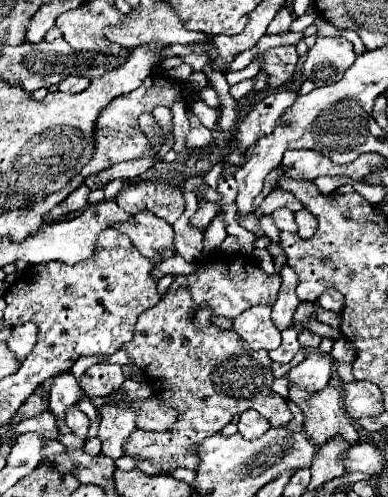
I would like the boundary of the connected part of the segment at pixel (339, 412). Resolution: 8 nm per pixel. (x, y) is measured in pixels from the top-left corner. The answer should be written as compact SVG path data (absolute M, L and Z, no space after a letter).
M289 382L289 398L297 406L301 406L305 414L303 428L315 444L325 444L339 432L349 442L355 442L359 438L349 414L343 410L341 390L327 384L323 390L307 394L303 386L295 386L295 382Z

